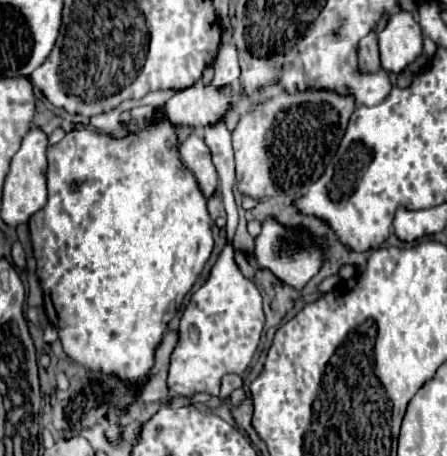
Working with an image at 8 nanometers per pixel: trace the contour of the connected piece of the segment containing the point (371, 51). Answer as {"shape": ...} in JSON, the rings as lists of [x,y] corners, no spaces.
{"shape":[[[376,33],[364,37],[358,43],[358,67],[362,73],[376,73],[380,71],[380,57],[378,57],[378,43]]]}

